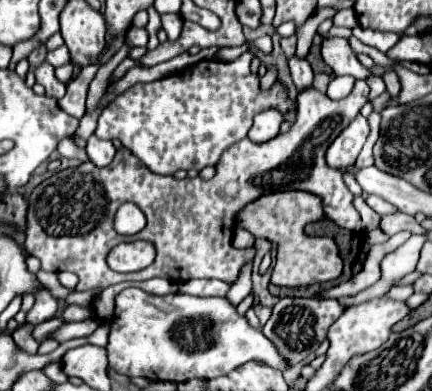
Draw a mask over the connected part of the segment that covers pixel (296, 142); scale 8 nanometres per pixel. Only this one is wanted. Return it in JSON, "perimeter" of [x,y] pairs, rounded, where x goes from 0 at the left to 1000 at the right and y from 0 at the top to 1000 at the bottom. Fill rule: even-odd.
{"perimeter":[[[824,207],[819,228],[796,253],[764,253],[759,243],[722,228],[708,228],[690,243],[690,279],[685,279],[685,309],[671,325],[667,340],[648,340],[634,355],[616,366],[579,366],[579,355],[560,355],[542,366],[532,381],[523,381],[507,414],[500,419],[500,448],[486,463],[472,463],[463,453],[454,458],[407,458],[398,448],[361,448],[347,432],[338,432],[315,396],[301,396],[287,376],[273,381],[269,407],[255,427],[227,432],[213,417],[190,417],[181,427],[157,427],[120,448],[116,458],[102,458],[93,473],[79,478],[79,488],[65,504],[65,550],[60,550],[60,611],[56,632],[65,652],[83,652],[97,673],[102,693],[167,693],[185,708],[185,724],[176,744],[204,744],[218,734],[245,739],[250,729],[278,724],[278,719],[333,719],[352,708],[380,708],[403,724],[426,724],[435,714],[463,714],[463,708],[491,708],[523,724],[542,724],[556,683],[588,662],[588,637],[542,637],[537,632],[537,586],[546,575],[546,545],[579,514],[597,509],[602,499],[616,499],[625,488],[713,488],[745,509],[750,550],[773,565],[782,581],[829,591],[833,586],[833,550],[815,524],[815,494],[806,494],[806,478],[792,463],[792,442],[764,432],[755,422],[755,376],[769,366],[769,345],[787,345],[792,330],[829,294],[838,269],[852,258],[852,217],[847,207]],[[287,519],[315,519],[329,545],[338,550],[343,570],[329,586],[329,606],[292,606],[273,601],[264,591],[264,545]],[[301,616],[347,616],[361,632],[361,662],[356,673],[338,683],[329,698],[269,698],[250,688],[245,652],[259,632],[273,621],[301,621]]]}

